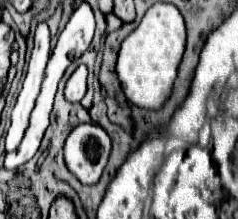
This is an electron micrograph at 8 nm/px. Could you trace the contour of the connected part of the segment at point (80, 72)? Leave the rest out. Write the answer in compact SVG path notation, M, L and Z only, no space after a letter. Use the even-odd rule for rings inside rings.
M79 65L79 67L73 71L73 75L69 77L69 81L67 81L65 99L77 103L77 101L83 99L85 91L87 91L87 67L85 67L85 65Z

